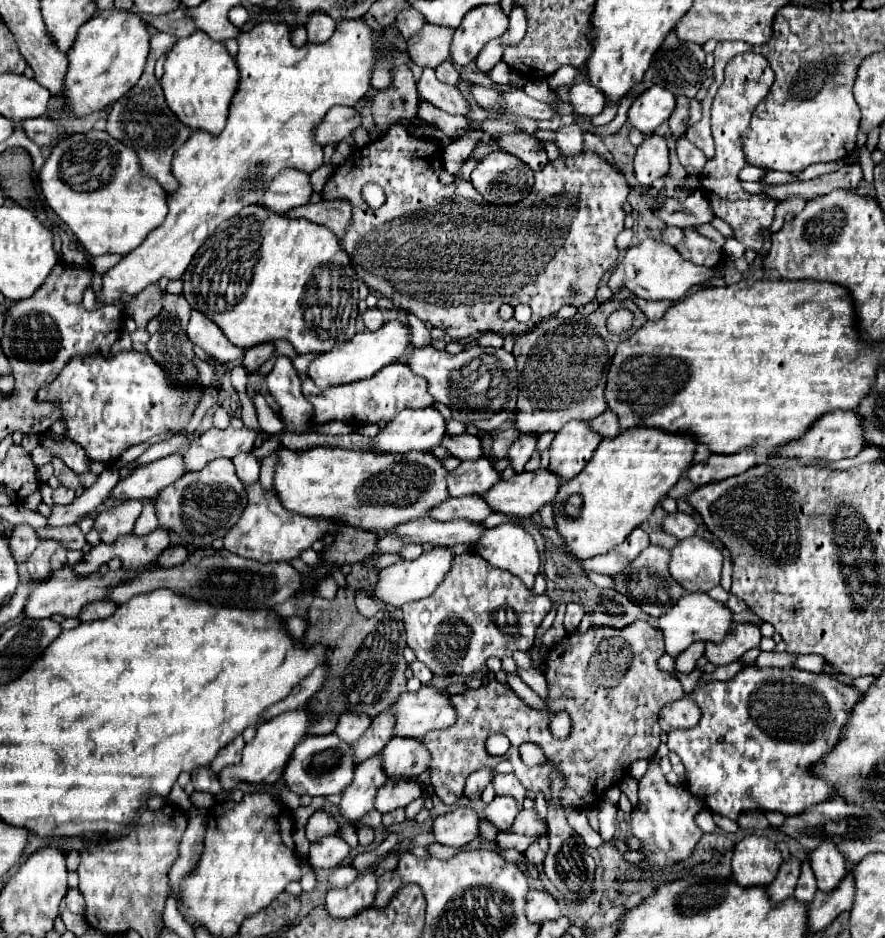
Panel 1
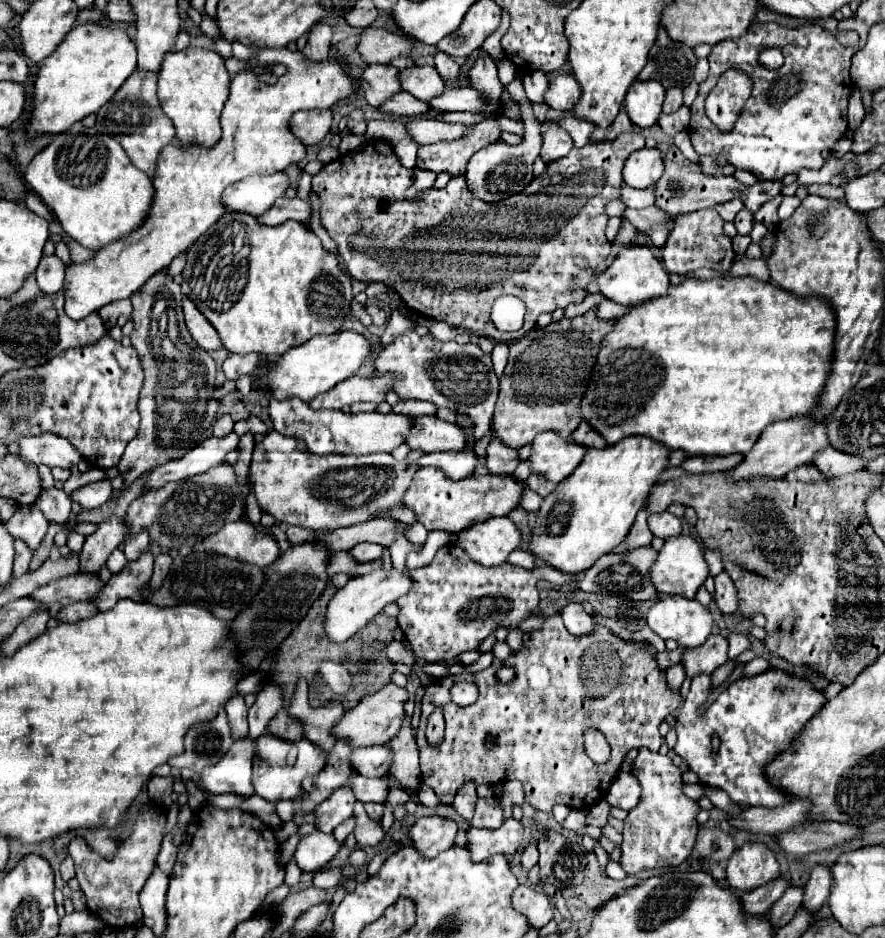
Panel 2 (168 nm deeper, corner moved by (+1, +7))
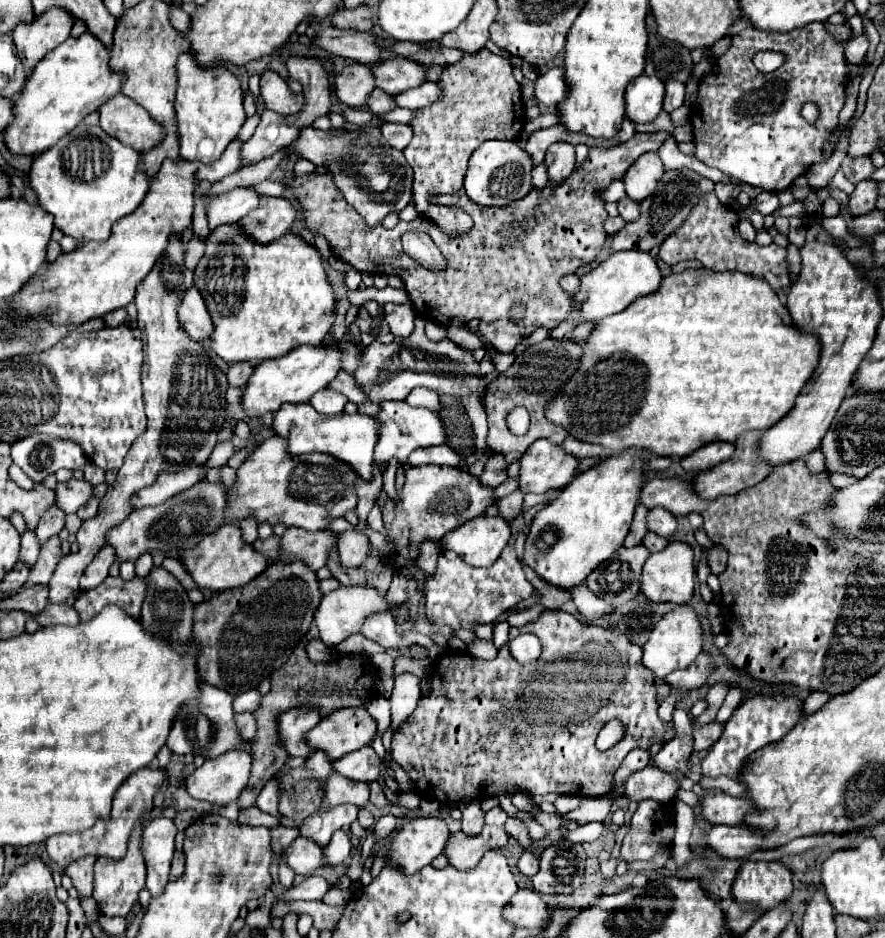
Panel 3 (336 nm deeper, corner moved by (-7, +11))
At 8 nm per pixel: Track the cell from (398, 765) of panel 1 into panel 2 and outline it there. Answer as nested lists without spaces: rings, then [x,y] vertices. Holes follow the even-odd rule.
[[[389,744],[355,748],[355,752],[351,754],[353,770],[369,778],[385,776],[389,772],[391,760],[393,760],[393,748]]]

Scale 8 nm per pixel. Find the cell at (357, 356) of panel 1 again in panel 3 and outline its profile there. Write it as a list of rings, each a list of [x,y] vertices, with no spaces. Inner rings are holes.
[[[319,346],[319,348],[295,348],[295,352],[289,352],[283,358],[275,360],[263,360],[263,364],[253,364],[253,374],[249,376],[247,384],[243,386],[241,406],[249,418],[259,418],[267,412],[277,412],[281,404],[303,404],[309,402],[309,398],[323,390],[339,370],[339,362],[343,360],[343,352],[339,346]]]

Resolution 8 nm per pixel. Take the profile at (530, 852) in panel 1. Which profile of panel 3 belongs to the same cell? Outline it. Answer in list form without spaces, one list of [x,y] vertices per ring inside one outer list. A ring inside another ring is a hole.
[[[523,852],[521,854],[521,858],[519,858],[519,864],[517,864],[517,870],[523,874],[523,876],[535,876],[537,874],[537,870],[539,870],[539,866],[535,864],[537,860],[529,854],[529,852]]]

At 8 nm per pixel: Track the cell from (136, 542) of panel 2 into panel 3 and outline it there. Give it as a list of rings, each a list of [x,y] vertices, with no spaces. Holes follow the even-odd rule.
[[[143,554],[143,556],[139,556],[139,560],[135,560],[135,572],[139,578],[147,576],[151,568],[153,568],[153,562],[151,562],[149,554]]]

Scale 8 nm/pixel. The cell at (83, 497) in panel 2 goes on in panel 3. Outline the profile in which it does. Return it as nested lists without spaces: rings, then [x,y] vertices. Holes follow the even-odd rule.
[[[77,478],[59,482],[55,488],[55,504],[65,514],[73,514],[91,498],[91,494],[93,494],[91,488],[93,486],[87,480],[77,480]]]

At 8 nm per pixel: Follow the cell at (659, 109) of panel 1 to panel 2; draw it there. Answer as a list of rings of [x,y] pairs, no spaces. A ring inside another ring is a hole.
[[[635,80],[625,96],[625,110],[633,124],[649,128],[657,122],[665,100],[665,88],[657,80]]]

